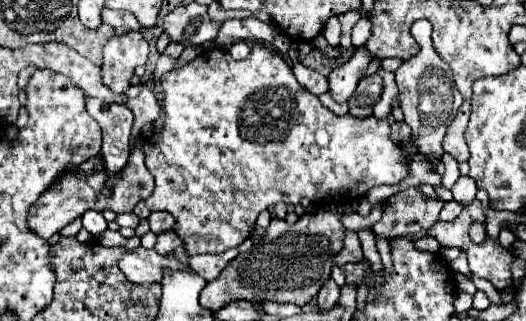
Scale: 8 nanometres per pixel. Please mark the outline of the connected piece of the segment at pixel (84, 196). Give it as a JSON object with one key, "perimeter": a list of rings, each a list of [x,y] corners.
{"perimeter":[[[98,156],[90,158],[88,162],[84,162],[84,164],[80,166],[80,168],[82,168],[80,172],[76,172],[76,174],[66,174],[54,188],[46,190],[46,192],[30,206],[26,222],[28,222],[28,228],[30,228],[36,236],[48,240],[48,238],[54,236],[60,228],[64,228],[66,224],[70,224],[72,220],[76,220],[78,216],[82,216],[86,210],[100,210],[100,212],[102,212],[102,210],[110,208],[110,198],[98,194],[96,190],[92,190],[92,188],[84,182],[86,176],[90,174],[90,168],[96,164],[96,160],[98,160]]]}

